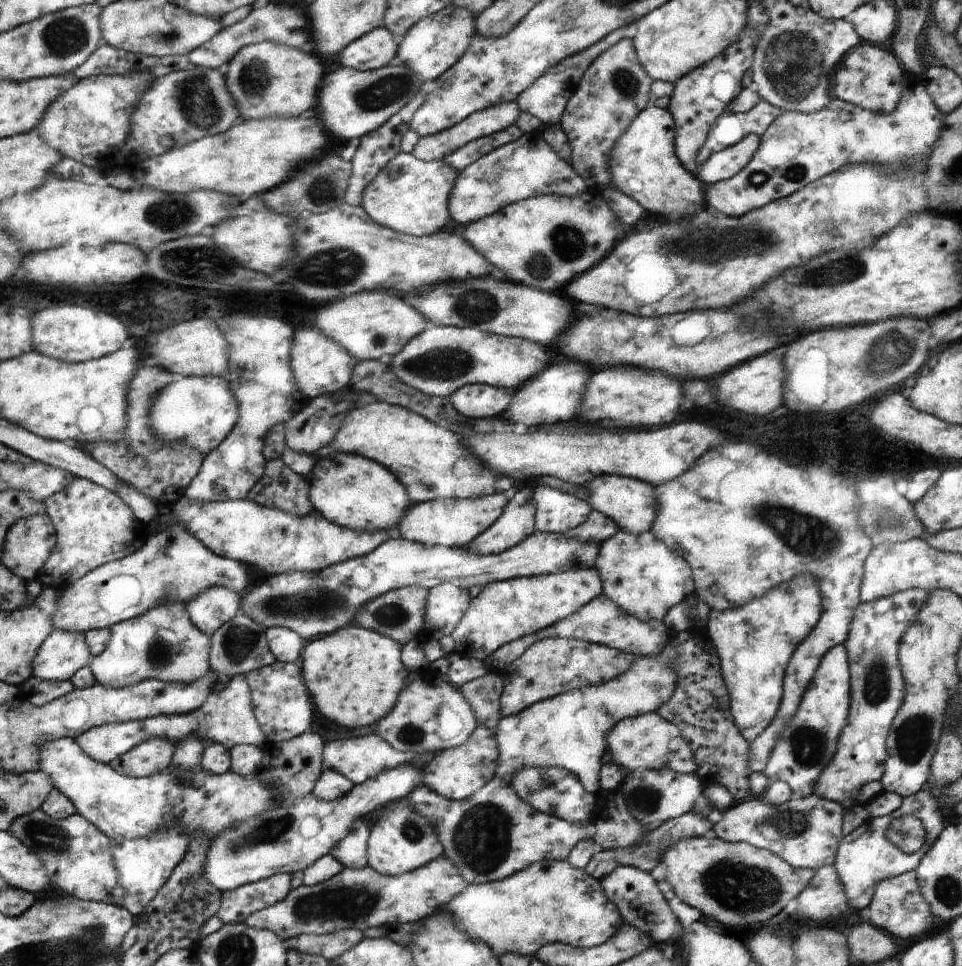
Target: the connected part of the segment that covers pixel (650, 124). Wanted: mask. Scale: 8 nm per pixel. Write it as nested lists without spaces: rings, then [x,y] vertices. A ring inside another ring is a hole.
[[[649,105],[619,137],[611,149],[609,172],[613,186],[638,202],[648,214],[656,214],[662,220],[677,221],[688,216],[702,204],[700,182],[682,168],[675,152],[676,124],[671,112]]]

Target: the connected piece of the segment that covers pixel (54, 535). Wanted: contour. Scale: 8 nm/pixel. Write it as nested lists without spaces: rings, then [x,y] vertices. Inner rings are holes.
[[[37,513],[22,518],[11,530],[5,545],[3,563],[14,574],[24,581],[37,584],[39,573],[54,554],[59,544],[59,534],[48,513]]]

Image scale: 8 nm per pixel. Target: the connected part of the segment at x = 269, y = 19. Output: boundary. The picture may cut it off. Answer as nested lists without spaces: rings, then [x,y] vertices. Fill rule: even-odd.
[[[266,4],[260,10],[252,10],[242,22],[234,24],[223,30],[213,40],[210,40],[203,47],[195,52],[188,54],[194,66],[202,64],[207,68],[222,68],[224,64],[230,62],[245,48],[246,45],[252,45],[262,42],[272,42],[280,45],[287,45],[301,52],[314,52],[314,42],[310,40],[308,34],[308,20],[304,10],[294,8],[294,6],[278,6],[278,4]]]

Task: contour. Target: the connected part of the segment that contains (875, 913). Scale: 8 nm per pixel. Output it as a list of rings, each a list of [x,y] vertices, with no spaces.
[[[914,871],[898,877],[889,877],[876,886],[876,892],[868,907],[868,922],[872,927],[888,934],[890,938],[910,938],[924,934],[938,922],[920,893]]]

